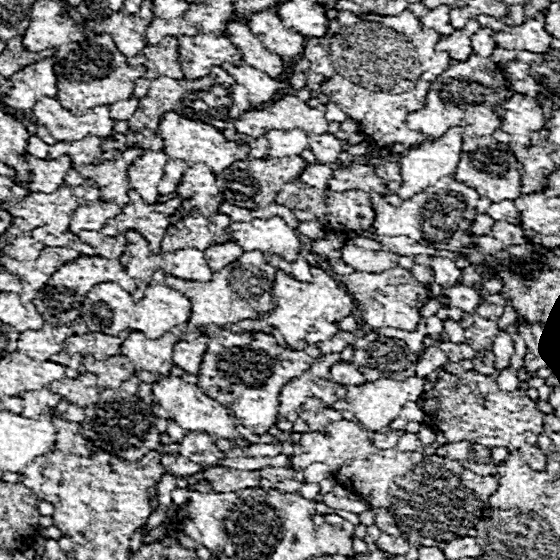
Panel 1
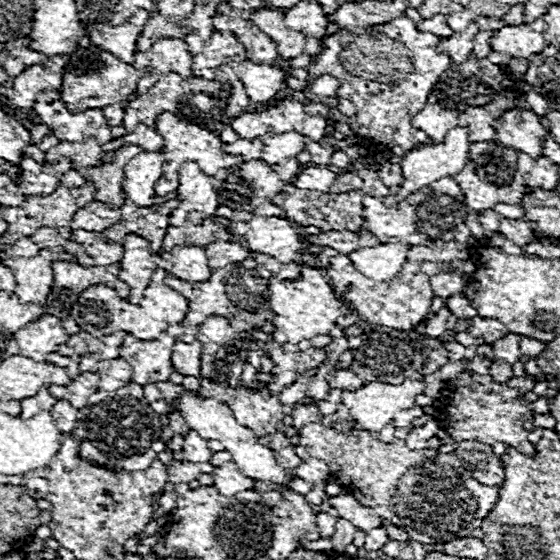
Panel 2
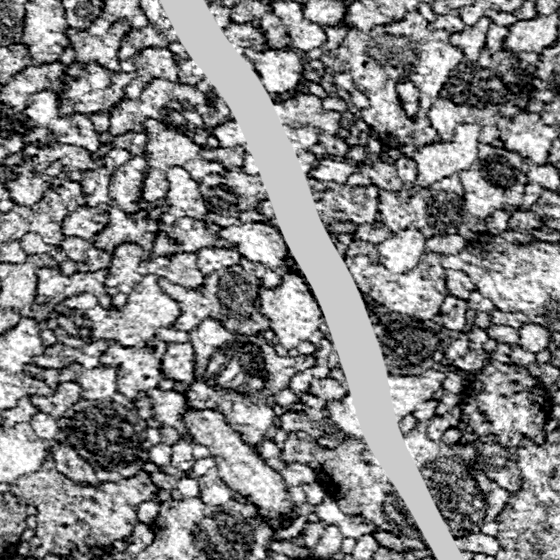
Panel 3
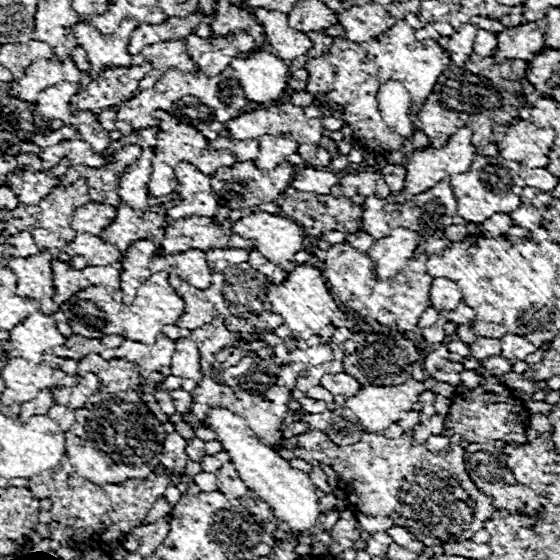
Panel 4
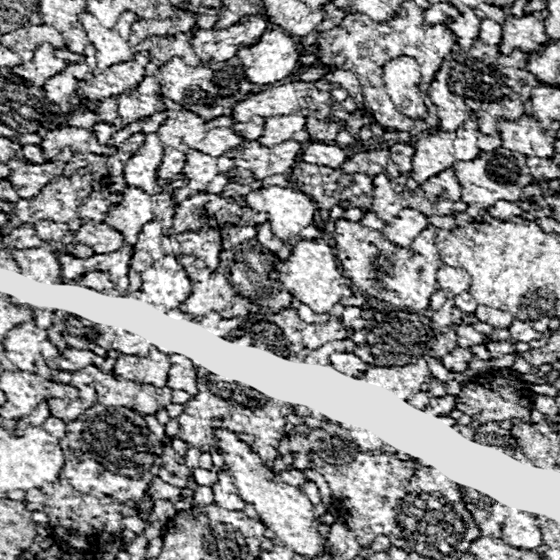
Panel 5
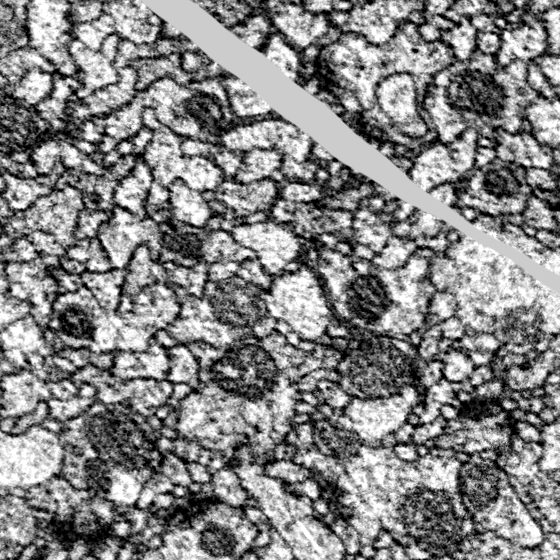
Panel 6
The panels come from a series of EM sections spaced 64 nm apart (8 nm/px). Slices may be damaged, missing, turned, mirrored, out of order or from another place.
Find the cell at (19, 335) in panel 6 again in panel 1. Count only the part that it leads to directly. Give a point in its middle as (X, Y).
(40, 345)

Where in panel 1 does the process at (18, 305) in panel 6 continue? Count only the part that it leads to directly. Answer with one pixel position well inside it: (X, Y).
(8, 307)

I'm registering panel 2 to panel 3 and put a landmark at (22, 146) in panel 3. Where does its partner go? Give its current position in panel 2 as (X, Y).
(30, 142)

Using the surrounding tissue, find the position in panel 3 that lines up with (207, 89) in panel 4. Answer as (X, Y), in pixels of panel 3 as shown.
(191, 97)

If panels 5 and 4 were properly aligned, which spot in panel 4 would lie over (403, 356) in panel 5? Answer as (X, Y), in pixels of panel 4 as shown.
(395, 376)

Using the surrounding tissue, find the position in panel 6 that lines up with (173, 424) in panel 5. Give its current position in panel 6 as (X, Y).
(173, 418)

